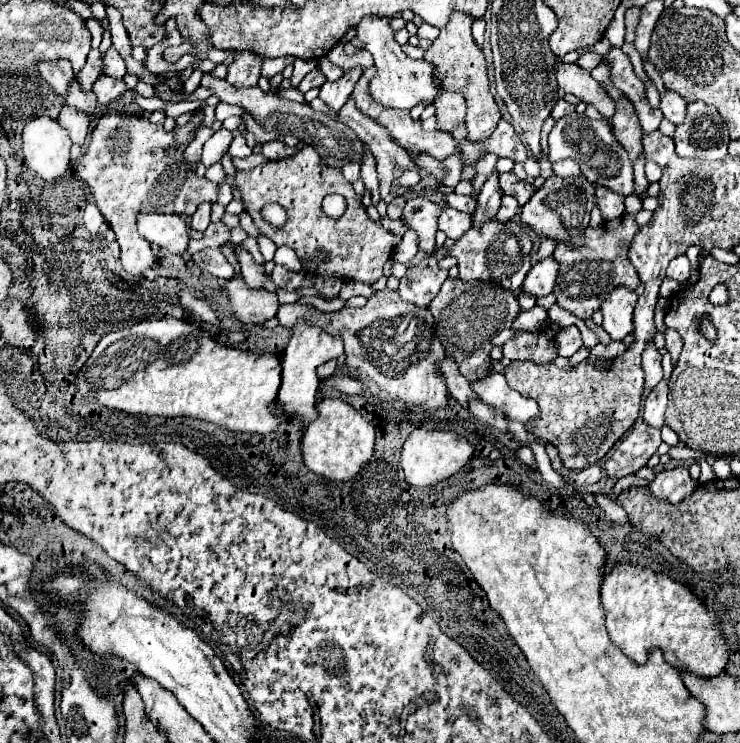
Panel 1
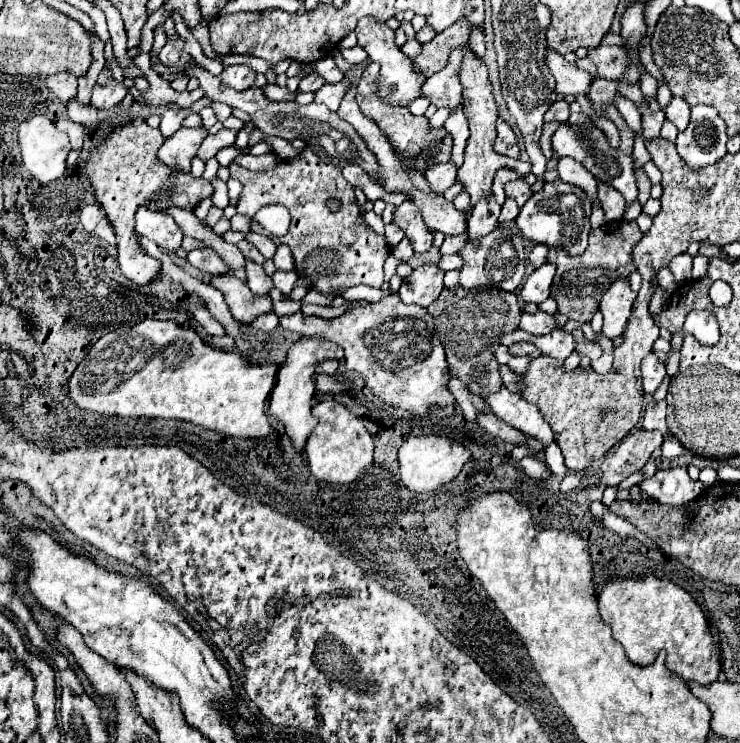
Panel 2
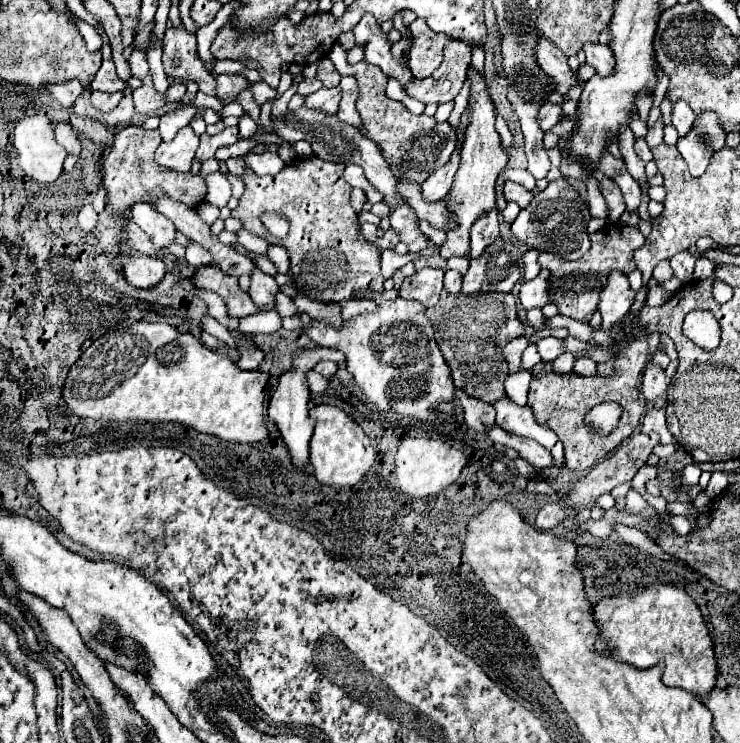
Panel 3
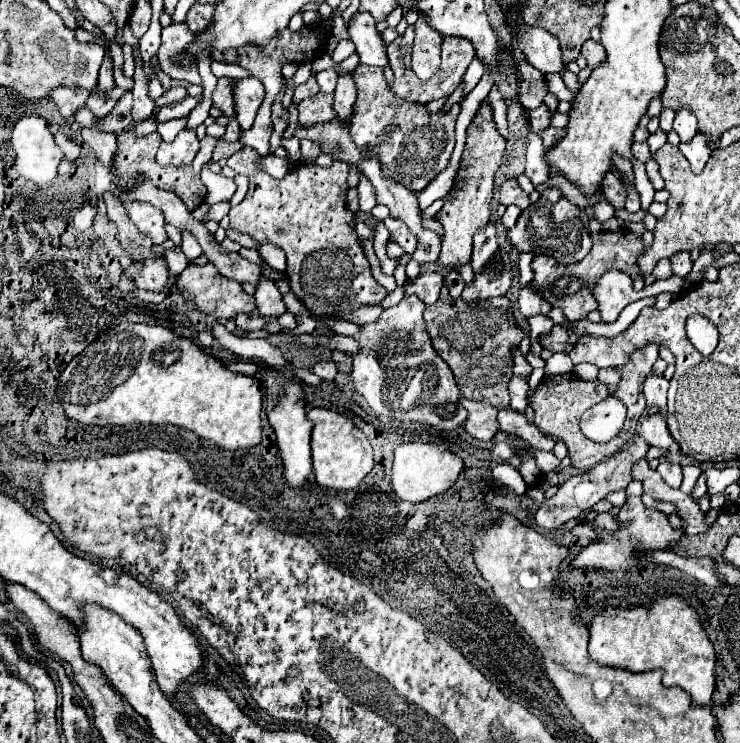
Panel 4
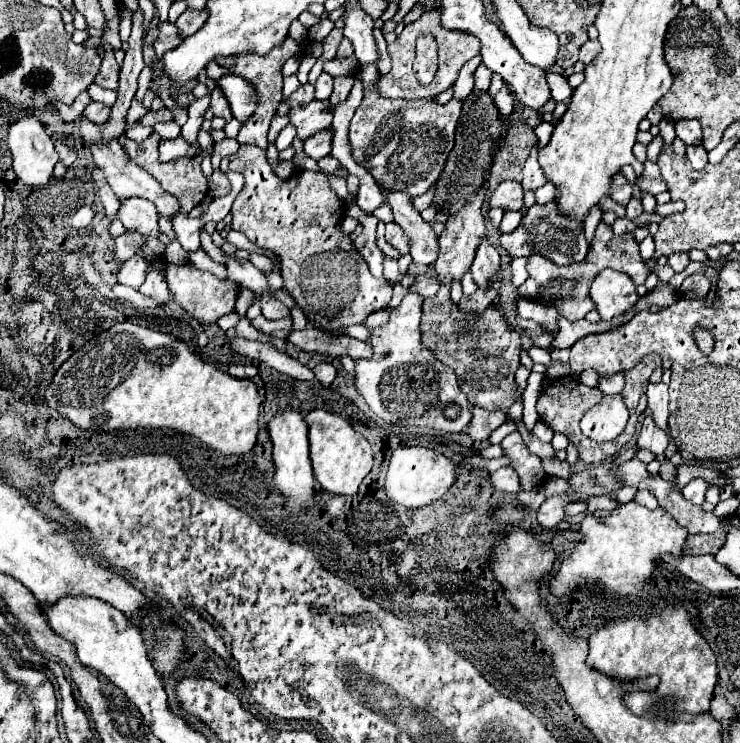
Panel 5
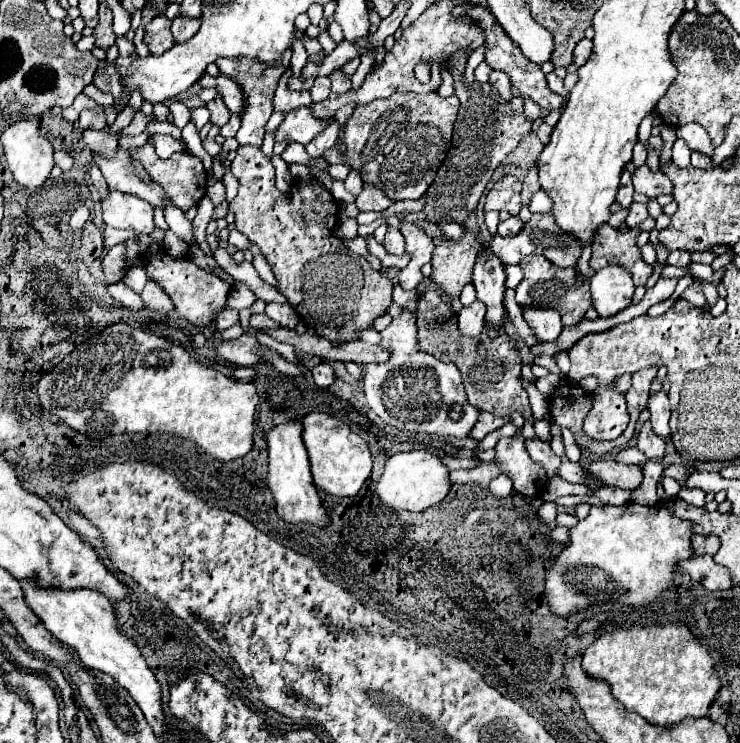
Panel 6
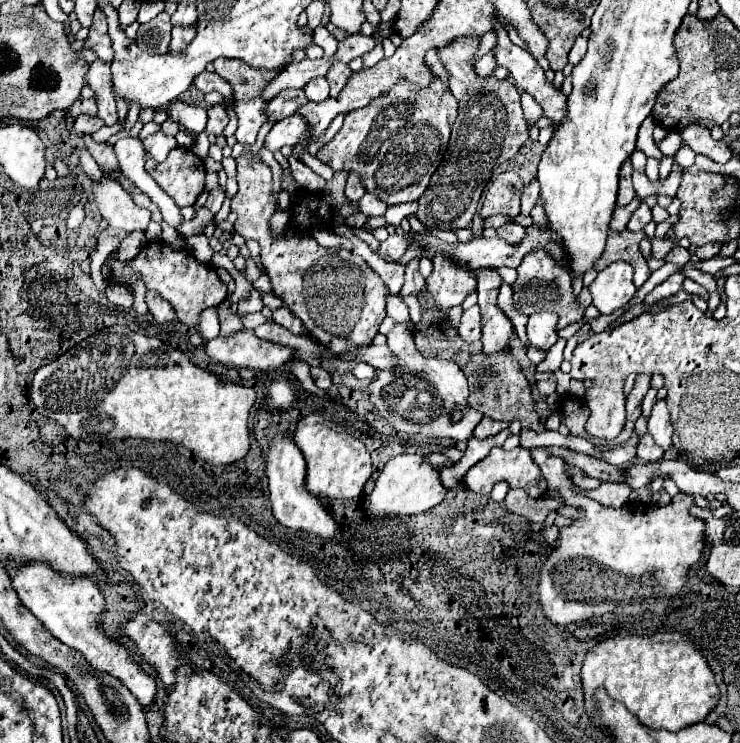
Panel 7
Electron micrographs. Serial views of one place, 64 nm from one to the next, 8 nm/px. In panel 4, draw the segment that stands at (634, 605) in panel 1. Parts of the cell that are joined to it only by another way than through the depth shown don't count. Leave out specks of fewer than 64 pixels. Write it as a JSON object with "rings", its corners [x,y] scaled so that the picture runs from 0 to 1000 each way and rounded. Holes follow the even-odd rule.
{"rings":[[[919,802],[889,805],[878,818],[811,824],[797,843],[797,886],[814,896],[841,899],[857,907],[895,902],[895,921],[900,926],[916,923],[932,939],[935,950],[959,950],[968,918],[968,880],[959,867],[943,826]]]}

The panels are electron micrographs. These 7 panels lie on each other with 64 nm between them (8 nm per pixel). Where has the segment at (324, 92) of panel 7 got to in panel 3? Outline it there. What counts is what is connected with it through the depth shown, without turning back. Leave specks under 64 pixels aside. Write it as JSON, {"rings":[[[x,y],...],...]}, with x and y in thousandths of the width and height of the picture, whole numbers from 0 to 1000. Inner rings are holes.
{"rings":[[[443,78],[432,81],[432,92],[430,92],[430,102],[427,102],[438,118],[454,118],[459,110],[459,100],[454,97],[454,92],[449,89],[449,83]]]}

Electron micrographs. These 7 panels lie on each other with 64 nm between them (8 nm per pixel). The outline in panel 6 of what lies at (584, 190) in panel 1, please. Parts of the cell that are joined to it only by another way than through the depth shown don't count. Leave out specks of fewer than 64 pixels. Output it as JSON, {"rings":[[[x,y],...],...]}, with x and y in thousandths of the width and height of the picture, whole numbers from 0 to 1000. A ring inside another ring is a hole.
{"rings":[[[719,288],[716,299],[708,301],[708,310],[703,315],[697,315],[697,320],[676,320],[673,315],[665,320],[662,328],[651,331],[646,345],[654,345],[654,347],[673,347],[678,355],[703,355],[708,345],[714,342],[735,342],[743,353],[749,353],[751,358],[759,358],[759,361],[776,361],[781,355],[781,347],[786,342],[786,331],[778,326],[778,320],[768,318],[765,312],[759,312],[746,288]]]}

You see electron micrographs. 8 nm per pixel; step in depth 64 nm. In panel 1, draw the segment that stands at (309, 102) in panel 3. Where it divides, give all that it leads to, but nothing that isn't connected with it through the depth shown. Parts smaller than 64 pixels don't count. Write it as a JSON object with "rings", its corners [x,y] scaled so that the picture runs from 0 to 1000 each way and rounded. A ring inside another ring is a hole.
{"rings":[[[481,92],[481,94],[465,97],[465,102],[457,110],[438,110],[435,118],[432,118],[430,132],[438,135],[451,151],[457,151],[459,143],[465,143],[465,137],[476,127],[476,121],[478,121],[478,116],[481,116],[486,102],[489,102],[489,94]]]}

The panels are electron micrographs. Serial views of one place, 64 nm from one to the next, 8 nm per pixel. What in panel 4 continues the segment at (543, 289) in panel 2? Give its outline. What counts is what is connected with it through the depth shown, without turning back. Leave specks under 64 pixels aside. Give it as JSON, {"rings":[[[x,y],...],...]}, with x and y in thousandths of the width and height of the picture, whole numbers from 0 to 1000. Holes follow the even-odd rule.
{"rings":[[[708,385],[703,390],[700,409],[703,409],[703,420],[711,428],[727,425],[727,423],[741,423],[746,417],[746,412],[741,412],[741,406],[735,406],[735,401],[730,401],[730,396],[724,396],[724,390],[719,390],[716,385]]]}

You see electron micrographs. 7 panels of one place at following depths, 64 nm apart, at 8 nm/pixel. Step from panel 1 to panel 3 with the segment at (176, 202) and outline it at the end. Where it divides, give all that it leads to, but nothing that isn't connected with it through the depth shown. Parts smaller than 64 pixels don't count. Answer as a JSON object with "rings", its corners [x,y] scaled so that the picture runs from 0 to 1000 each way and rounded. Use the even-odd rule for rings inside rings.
{"rings":[[[170,170],[154,183],[154,194],[149,197],[146,210],[141,213],[141,253],[146,261],[146,275],[151,277],[154,288],[162,293],[170,288],[170,283],[189,272],[197,261],[219,264],[227,261],[230,266],[238,266],[241,272],[249,272],[254,280],[265,280],[278,266],[278,248],[273,237],[265,237],[259,231],[243,234],[230,226],[219,226],[208,218],[208,205],[216,197],[216,180],[214,175],[195,175],[189,170]],[[176,347],[165,366],[178,385],[197,390],[219,380],[224,369],[224,355],[214,347]]]}

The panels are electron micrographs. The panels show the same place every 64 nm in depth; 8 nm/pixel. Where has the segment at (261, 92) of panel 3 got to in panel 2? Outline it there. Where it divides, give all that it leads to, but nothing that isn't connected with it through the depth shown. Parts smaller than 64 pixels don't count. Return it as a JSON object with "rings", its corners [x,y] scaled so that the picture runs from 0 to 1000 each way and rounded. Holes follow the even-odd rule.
{"rings":[[[359,113],[354,118],[354,124],[368,137],[376,137],[376,135],[397,135],[397,129],[400,129],[400,124],[392,124],[389,118],[378,118],[373,113]]]}

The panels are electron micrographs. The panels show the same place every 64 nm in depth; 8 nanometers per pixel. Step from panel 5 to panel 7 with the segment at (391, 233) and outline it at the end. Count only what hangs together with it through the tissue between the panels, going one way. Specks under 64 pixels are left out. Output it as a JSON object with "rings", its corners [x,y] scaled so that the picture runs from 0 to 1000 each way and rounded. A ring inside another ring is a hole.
{"rings":[[[527,315],[519,326],[514,326],[511,342],[514,342],[516,347],[524,347],[524,350],[535,353],[538,347],[546,345],[549,334],[551,334],[551,323],[549,323],[546,318],[541,318],[541,315]]]}

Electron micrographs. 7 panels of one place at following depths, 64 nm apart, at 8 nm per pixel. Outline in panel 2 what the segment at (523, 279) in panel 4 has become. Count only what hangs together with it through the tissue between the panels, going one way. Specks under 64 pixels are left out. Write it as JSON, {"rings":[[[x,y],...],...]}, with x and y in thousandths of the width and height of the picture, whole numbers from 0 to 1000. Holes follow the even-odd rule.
{"rings":[[[724,328],[714,345],[714,355],[716,355],[716,363],[724,363],[730,361],[735,353],[738,353],[738,342],[741,342],[741,331],[735,328]]]}

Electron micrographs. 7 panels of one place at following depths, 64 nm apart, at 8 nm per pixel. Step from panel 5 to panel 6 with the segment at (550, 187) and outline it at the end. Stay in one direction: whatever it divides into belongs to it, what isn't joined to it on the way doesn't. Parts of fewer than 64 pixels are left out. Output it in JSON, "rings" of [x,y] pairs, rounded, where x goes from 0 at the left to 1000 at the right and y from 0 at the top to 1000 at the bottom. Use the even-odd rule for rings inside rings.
{"rings":[[[730,254],[719,265],[715,283],[718,287],[731,287],[732,289],[736,289],[745,284],[745,279],[746,269],[743,269],[743,265],[734,254]]]}

